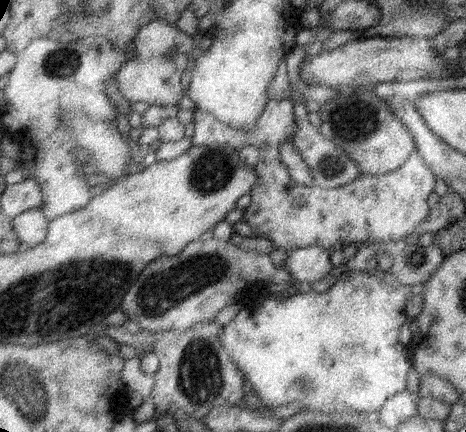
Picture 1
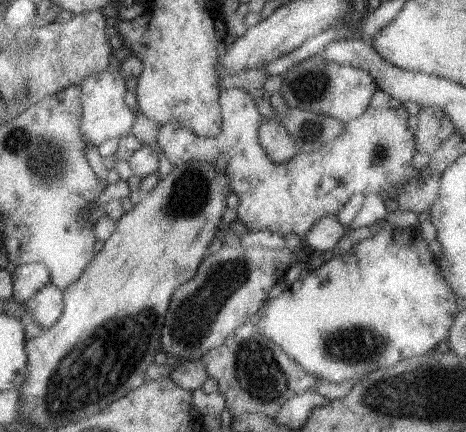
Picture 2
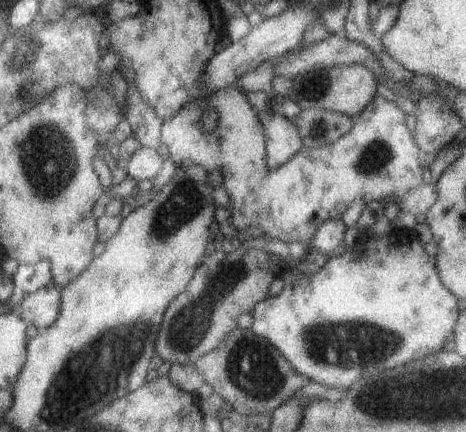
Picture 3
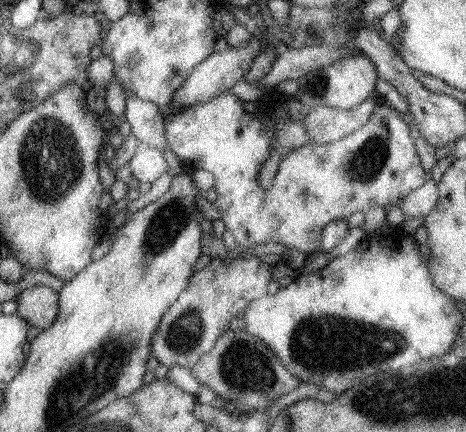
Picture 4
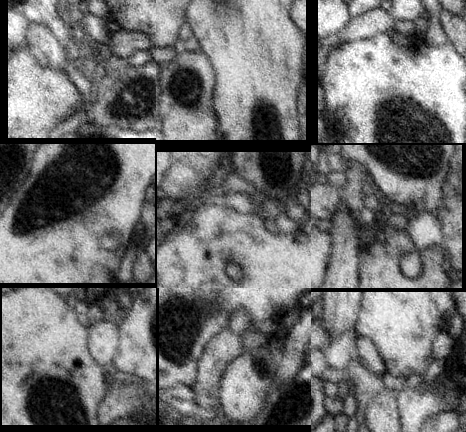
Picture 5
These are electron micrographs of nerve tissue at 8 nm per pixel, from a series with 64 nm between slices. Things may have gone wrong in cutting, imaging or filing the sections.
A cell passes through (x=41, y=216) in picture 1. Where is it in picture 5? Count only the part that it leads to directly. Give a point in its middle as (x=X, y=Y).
(x=323, y=17)

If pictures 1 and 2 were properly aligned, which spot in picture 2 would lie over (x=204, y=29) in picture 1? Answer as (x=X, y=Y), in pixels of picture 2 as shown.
(x=135, y=54)

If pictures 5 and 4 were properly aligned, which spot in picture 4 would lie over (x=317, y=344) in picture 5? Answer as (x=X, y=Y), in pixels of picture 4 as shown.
(x=252, y=67)

